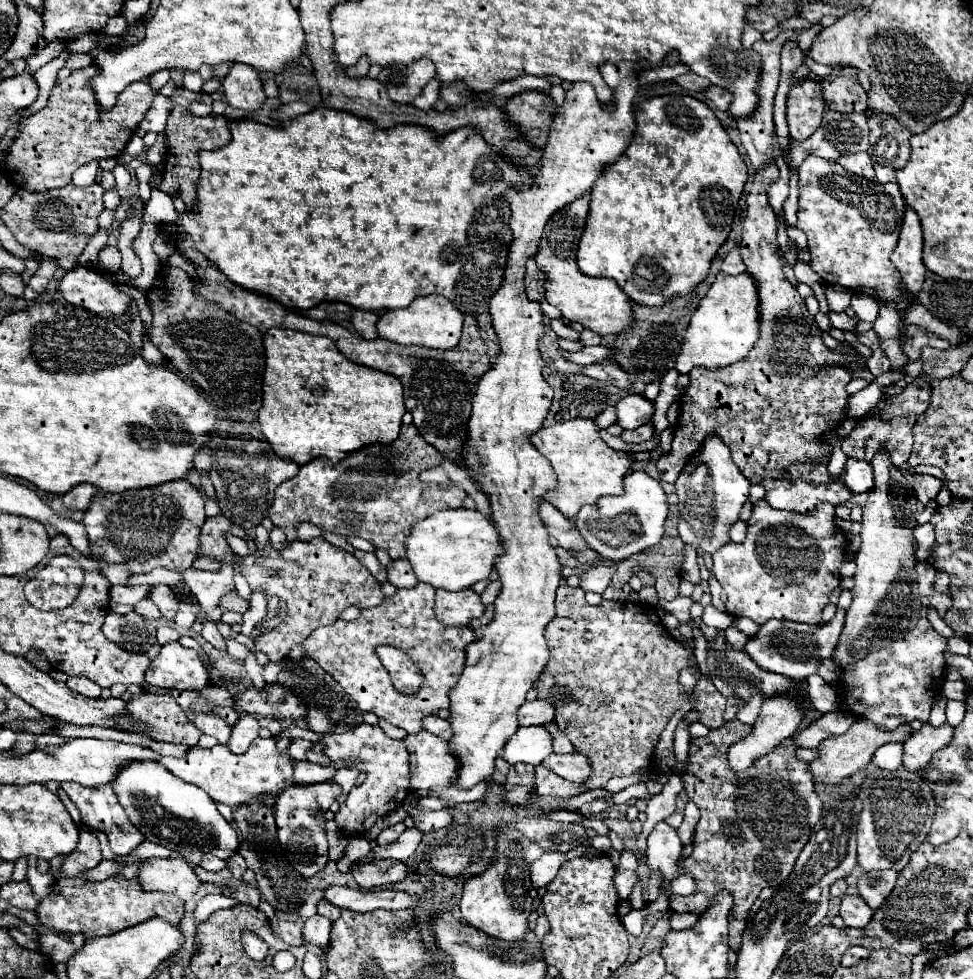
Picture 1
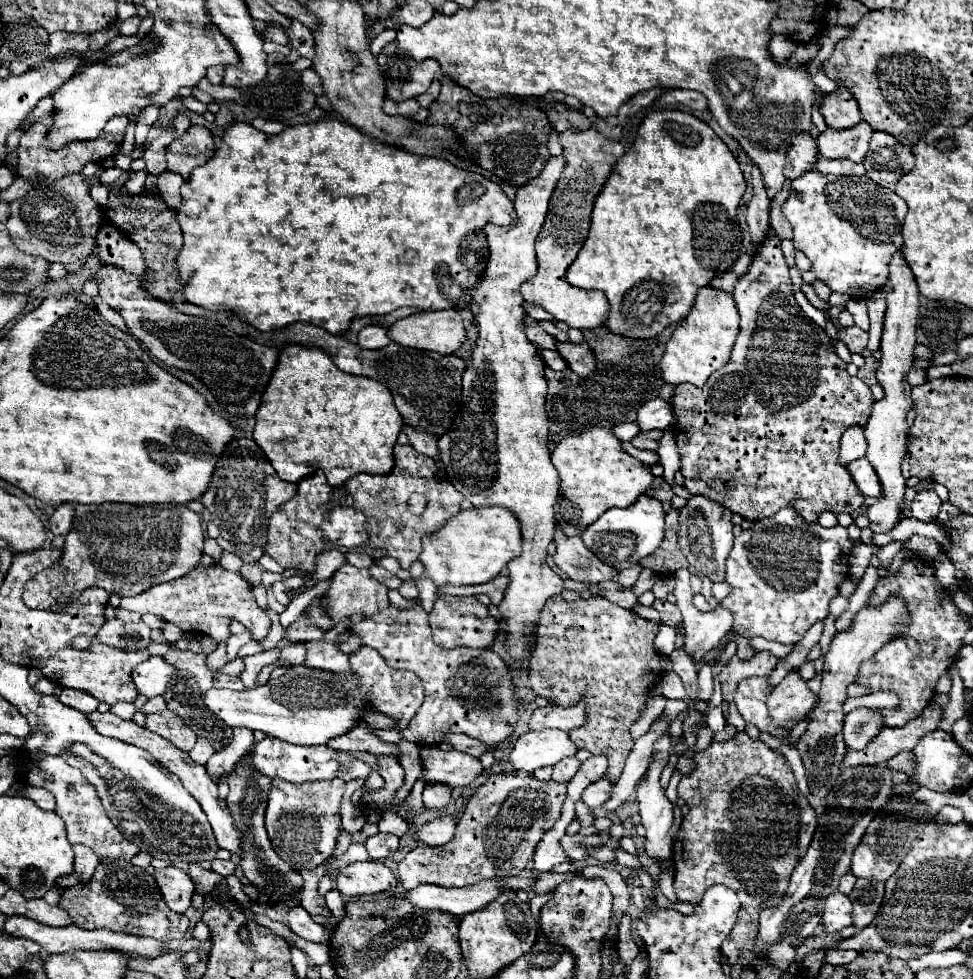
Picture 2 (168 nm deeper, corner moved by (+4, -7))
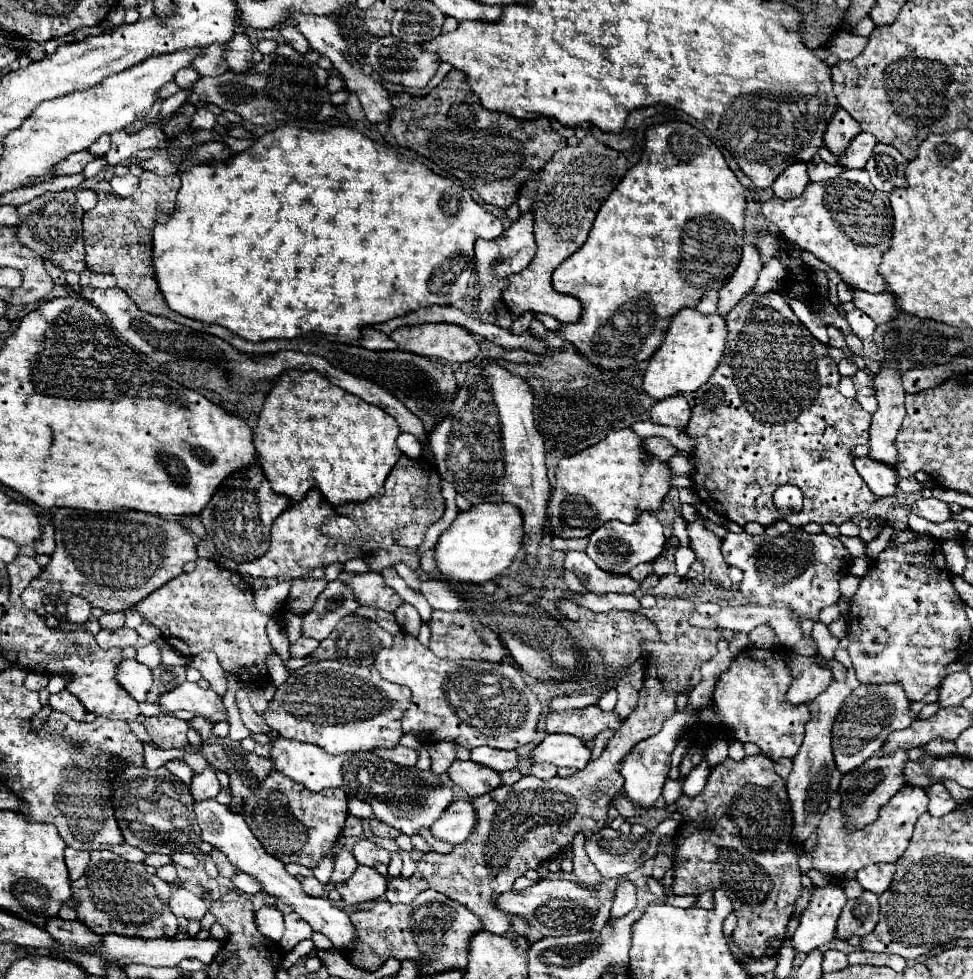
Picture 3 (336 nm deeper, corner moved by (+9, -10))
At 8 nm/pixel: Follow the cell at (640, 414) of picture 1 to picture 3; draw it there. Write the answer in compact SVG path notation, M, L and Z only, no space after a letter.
M667 397L657 401L649 411L649 421L667 427L685 427L689 419L689 405L687 399L681 397Z

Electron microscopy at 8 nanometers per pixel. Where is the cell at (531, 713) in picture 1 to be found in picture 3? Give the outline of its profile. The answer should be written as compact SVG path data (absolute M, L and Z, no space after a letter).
M597 705L587 709L567 709L549 713L545 717L545 731L547 733L569 733L579 737L581 741L595 739L605 729L619 727L621 719L615 713L605 713Z

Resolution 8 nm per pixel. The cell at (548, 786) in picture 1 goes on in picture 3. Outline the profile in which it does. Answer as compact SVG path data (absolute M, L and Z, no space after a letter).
M535 763L531 769L529 769L531 775L535 777L543 777L543 779L551 779L557 775L557 767L555 765L547 765L547 763Z

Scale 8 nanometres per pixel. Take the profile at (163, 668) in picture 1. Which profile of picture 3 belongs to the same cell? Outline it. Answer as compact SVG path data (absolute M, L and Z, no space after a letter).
M137 659L123 661L119 665L117 679L123 685L123 689L127 689L127 693L137 701L145 701L145 695L149 693L151 685L153 685L151 669L143 663L139 663Z

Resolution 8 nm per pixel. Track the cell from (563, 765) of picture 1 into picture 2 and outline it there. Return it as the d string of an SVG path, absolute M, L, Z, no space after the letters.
M602 778L594 784L590 784L584 794L582 794L582 802L586 802L590 808L600 808L612 794L612 788L614 784L608 780L608 778Z

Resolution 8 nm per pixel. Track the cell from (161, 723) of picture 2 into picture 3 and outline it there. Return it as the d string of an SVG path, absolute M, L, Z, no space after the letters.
M157 715L147 717L143 721L151 741L159 749L185 749L187 741L187 723L173 717L173 715Z

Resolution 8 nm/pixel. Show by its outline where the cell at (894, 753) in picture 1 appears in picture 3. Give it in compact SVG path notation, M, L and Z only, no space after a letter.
M907 761L905 765L905 783L915 787L929 787L931 781L927 781L927 775L923 775L923 769L917 761Z

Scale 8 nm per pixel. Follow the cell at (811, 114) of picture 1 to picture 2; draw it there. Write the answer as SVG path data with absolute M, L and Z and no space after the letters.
M808 132L798 134L786 154L786 166L784 166L784 176L788 180L796 180L800 178L804 172L814 170L816 164L816 140L812 136L808 136Z

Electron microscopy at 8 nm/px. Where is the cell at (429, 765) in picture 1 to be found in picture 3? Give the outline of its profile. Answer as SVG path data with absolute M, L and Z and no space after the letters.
M455 759L451 763L447 775L457 787L467 791L469 797L479 797L479 795L491 791L493 787L501 785L501 779L499 779L497 771L493 771L489 767L483 767L483 765L477 765L471 759L469 761Z

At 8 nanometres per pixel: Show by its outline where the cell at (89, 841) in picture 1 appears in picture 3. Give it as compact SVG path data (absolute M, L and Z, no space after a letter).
M67 847L67 849L65 849L65 863L67 863L67 869L69 869L71 881L77 881L77 879L85 873L85 869L87 869L89 853Z

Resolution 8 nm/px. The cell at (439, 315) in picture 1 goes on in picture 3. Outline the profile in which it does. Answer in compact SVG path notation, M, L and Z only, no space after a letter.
M425 323L413 327L399 327L389 335L399 349L417 353L423 357L445 359L453 363L463 363L479 353L475 337L451 323Z

